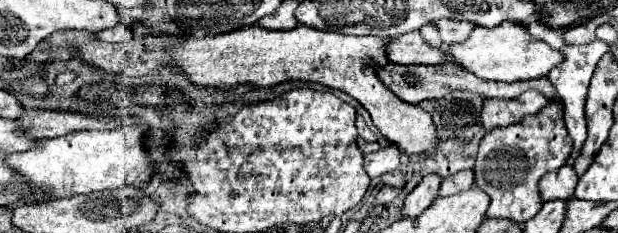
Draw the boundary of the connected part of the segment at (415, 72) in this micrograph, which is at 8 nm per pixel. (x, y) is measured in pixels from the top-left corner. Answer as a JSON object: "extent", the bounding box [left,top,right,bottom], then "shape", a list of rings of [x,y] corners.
{"extent":[379,64,563,104],"shape":[[[387,64],[385,68],[379,70],[379,78],[381,82],[393,90],[403,102],[409,104],[419,104],[423,100],[441,100],[445,96],[449,96],[455,90],[469,90],[477,96],[481,96],[483,100],[489,98],[499,98],[499,100],[513,100],[519,98],[523,92],[527,90],[537,90],[541,92],[549,102],[559,102],[563,104],[561,96],[557,94],[557,90],[553,88],[553,84],[549,82],[547,76],[535,78],[535,80],[523,80],[523,82],[491,82],[491,80],[481,80],[477,76],[473,76],[471,72],[461,72],[461,68],[453,68],[451,64],[437,64],[437,66],[427,66],[427,64],[411,64],[411,66],[401,66],[401,64]]]}

